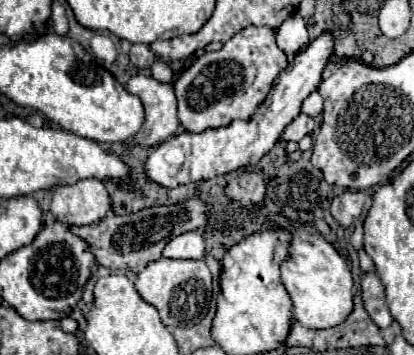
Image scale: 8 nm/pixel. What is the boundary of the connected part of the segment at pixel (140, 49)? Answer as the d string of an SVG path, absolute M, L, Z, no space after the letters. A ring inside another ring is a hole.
M132 44L132 50L130 50L130 62L136 66L136 68L150 68L154 62L156 62L156 56L150 52L150 46L146 44Z

